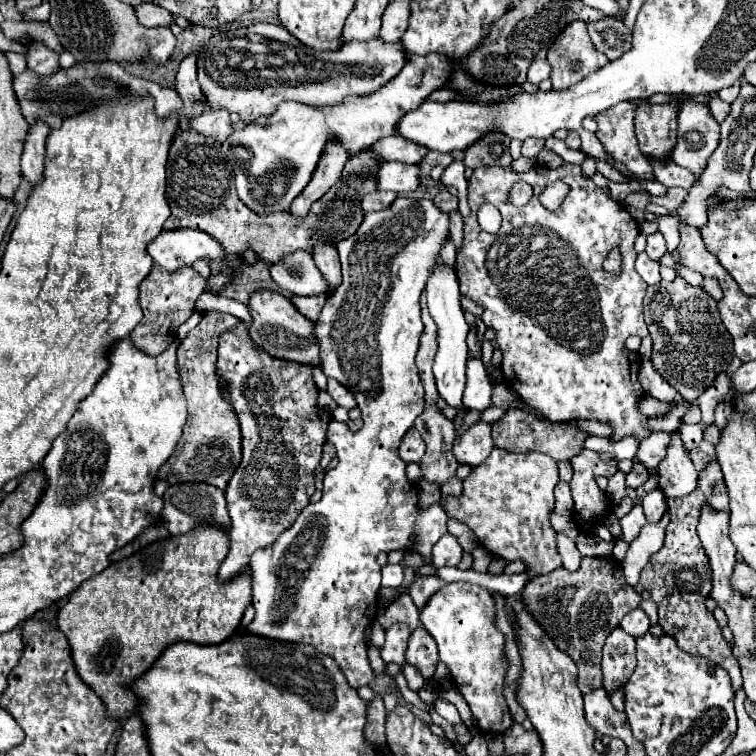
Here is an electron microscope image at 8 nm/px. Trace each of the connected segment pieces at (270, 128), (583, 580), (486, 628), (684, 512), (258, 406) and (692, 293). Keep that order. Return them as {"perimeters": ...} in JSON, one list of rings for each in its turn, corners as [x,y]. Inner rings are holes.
{"perimeters":[[[[409,55],[399,77],[391,79],[385,87],[381,87],[371,97],[351,97],[343,105],[337,107],[307,107],[303,103],[281,103],[279,109],[271,115],[271,123],[267,127],[249,125],[245,129],[233,131],[225,145],[227,147],[245,147],[251,151],[251,163],[247,169],[241,169],[235,163],[235,185],[239,199],[257,215],[271,215],[279,211],[289,211],[293,199],[305,189],[315,171],[315,163],[323,153],[323,143],[327,143],[329,135],[337,135],[349,155],[361,151],[375,143],[375,139],[389,137],[395,133],[395,123],[399,115],[419,107],[423,99],[435,91],[445,87],[451,75],[453,63],[443,55]]],[[[583,557],[583,563],[575,573],[561,567],[559,571],[551,571],[551,575],[531,579],[519,599],[543,631],[555,639],[555,645],[575,661],[579,669],[577,687],[581,693],[589,693],[603,687],[601,647],[605,637],[639,605],[641,597],[625,583],[619,561],[599,563],[595,557]]],[[[449,583],[427,601],[419,619],[437,641],[439,659],[449,667],[451,677],[481,731],[489,735],[505,733],[513,723],[503,695],[509,661],[505,655],[505,635],[495,623],[495,603],[491,593],[471,583]]],[[[695,489],[691,495],[683,499],[669,499],[671,521],[665,529],[663,547],[651,555],[649,563],[641,571],[641,585],[651,595],[651,599],[659,607],[659,625],[667,635],[671,635],[679,649],[711,659],[715,665],[723,667],[731,675],[731,683],[735,689],[741,687],[741,671],[739,663],[731,655],[731,647],[725,641],[715,617],[705,607],[705,597],[711,591],[711,569],[707,567],[707,557],[703,555],[703,547],[699,547],[697,521],[701,505],[705,503],[703,491]]],[[[243,323],[221,335],[217,373],[223,379],[227,379],[229,399],[233,401],[243,433],[243,461],[225,489],[227,509],[231,517],[231,531],[229,531],[231,547],[219,569],[219,581],[227,583],[235,579],[239,573],[247,571],[251,555],[257,549],[265,549],[271,543],[275,543],[275,539],[283,531],[287,531],[291,523],[295,523],[299,511],[307,507],[311,495],[315,493],[313,471],[321,459],[321,449],[325,443],[325,431],[331,421],[331,413],[319,411],[315,403],[315,395],[319,389],[313,383],[311,365],[275,359],[265,351],[255,351]]],[[[683,277],[661,281],[647,289],[645,323],[653,339],[651,361],[655,369],[673,385],[683,399],[695,401],[709,389],[715,377],[727,371],[733,359],[733,337],[723,327],[715,299],[703,289],[689,285]]]]}

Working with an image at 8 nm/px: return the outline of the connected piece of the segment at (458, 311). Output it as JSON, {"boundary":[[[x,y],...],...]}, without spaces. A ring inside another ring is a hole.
{"boundary":[[[439,265],[435,275],[431,275],[425,291],[427,291],[429,313],[431,313],[433,321],[437,323],[437,345],[439,347],[437,347],[437,355],[435,355],[435,363],[433,363],[437,391],[447,401],[447,405],[461,407],[461,397],[463,397],[463,389],[465,389],[465,371],[467,371],[467,359],[469,359],[469,351],[467,351],[467,343],[465,343],[469,325],[465,321],[465,313],[461,307],[461,293],[459,293],[455,271],[445,265]]]}

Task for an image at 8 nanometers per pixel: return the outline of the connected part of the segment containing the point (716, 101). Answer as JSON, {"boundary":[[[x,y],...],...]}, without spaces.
{"boundary":[[[709,95],[707,105],[709,105],[711,113],[715,115],[715,119],[717,119],[719,123],[723,123],[723,121],[725,121],[725,117],[731,113],[731,105],[729,105],[729,103],[725,103],[725,101],[721,101],[717,95]]]}

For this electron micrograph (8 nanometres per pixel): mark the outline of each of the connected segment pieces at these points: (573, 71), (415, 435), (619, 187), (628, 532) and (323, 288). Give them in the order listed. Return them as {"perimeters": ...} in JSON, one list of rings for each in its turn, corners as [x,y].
{"perimeters":[[[[575,21],[563,29],[559,39],[551,45],[551,51],[547,51],[547,61],[553,67],[551,83],[555,91],[577,85],[589,73],[609,63],[609,59],[591,45],[583,21]]],[[[411,427],[401,441],[399,447],[399,455],[405,463],[419,463],[425,453],[425,443],[419,435],[419,431],[415,431],[415,427]]],[[[610,181],[608,184],[609,191],[611,191],[611,197],[615,201],[623,201],[625,197],[632,191],[638,191],[646,193],[641,185],[636,181],[629,181],[628,183],[615,183]]],[[[633,505],[633,509],[621,519],[621,529],[623,529],[623,539],[625,541],[633,541],[639,531],[643,529],[643,525],[647,523],[645,519],[645,513],[643,513],[643,507],[641,505]]],[[[295,251],[287,255],[283,263],[275,263],[271,267],[273,281],[291,291],[293,295],[321,295],[327,293],[327,283],[321,271],[315,267],[313,257],[305,251]]]]}

